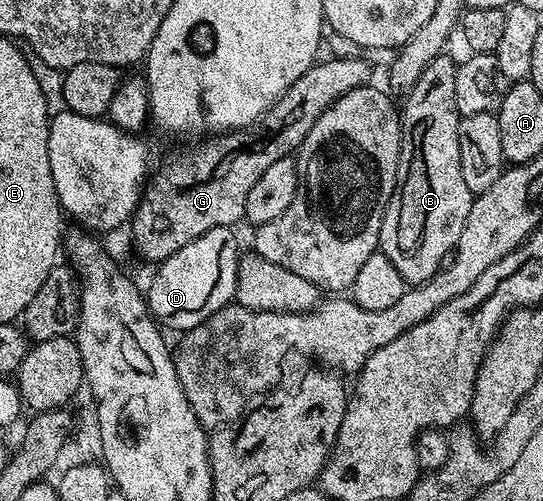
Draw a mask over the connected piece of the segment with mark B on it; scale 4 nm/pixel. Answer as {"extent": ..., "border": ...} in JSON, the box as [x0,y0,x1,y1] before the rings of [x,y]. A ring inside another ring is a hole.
{"extent":[379,53,474,285],"border":[[[449,53],[436,55],[419,73],[419,81],[409,88],[404,96],[405,108],[400,108],[401,117],[401,152],[397,162],[397,184],[391,193],[389,203],[383,213],[381,232],[379,233],[380,254],[395,265],[406,284],[416,285],[427,281],[441,270],[447,256],[456,248],[459,233],[463,233],[463,221],[471,213],[474,192],[467,189],[463,181],[463,169],[459,161],[459,125],[461,120],[455,105],[455,73],[457,63]]]}

